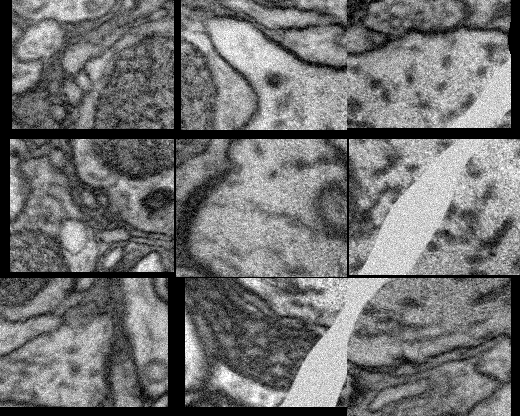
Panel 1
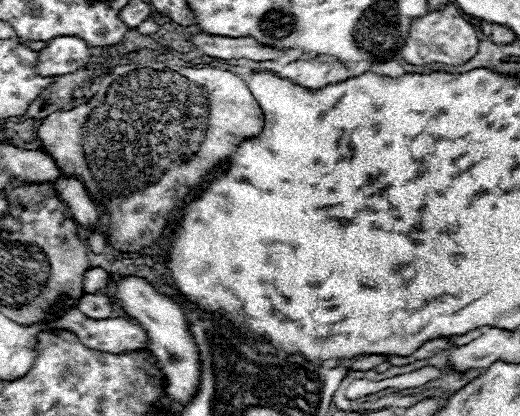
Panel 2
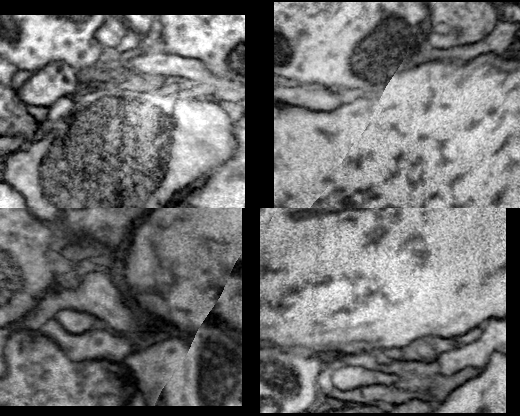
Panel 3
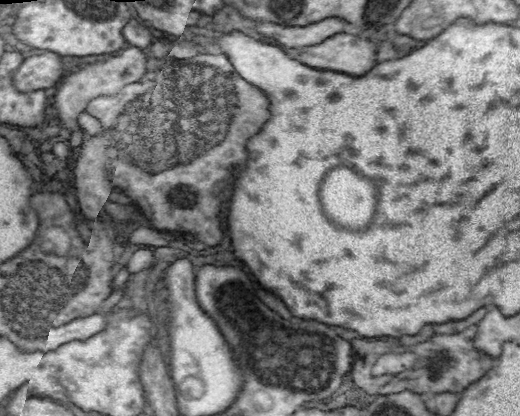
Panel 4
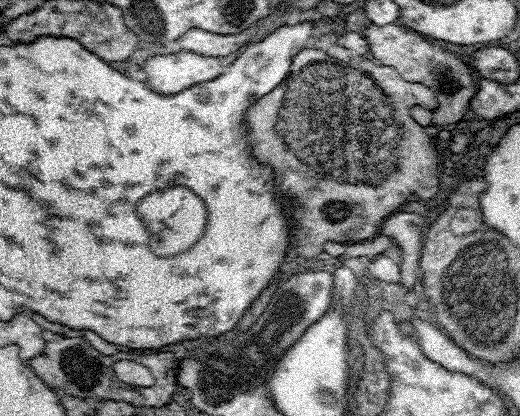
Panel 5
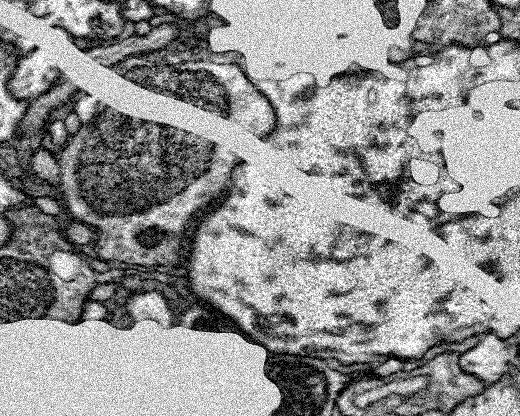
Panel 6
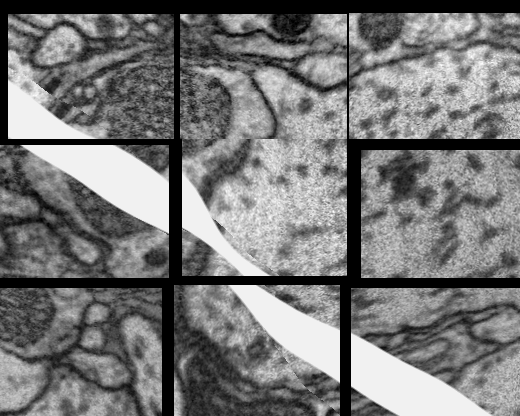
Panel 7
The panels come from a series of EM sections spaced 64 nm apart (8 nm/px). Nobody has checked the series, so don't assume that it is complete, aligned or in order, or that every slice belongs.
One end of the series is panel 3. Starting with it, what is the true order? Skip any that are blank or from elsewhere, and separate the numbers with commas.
3, 2, 7, 6, 1, 4, 5

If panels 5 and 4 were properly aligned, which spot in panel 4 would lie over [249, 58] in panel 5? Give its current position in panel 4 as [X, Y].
[274, 51]

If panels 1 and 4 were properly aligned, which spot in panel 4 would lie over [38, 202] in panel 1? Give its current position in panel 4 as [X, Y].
[41, 237]

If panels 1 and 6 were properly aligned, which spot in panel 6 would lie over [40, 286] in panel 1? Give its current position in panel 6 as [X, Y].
[49, 313]

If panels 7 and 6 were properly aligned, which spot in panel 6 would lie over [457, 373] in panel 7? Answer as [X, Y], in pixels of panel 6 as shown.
[445, 414]

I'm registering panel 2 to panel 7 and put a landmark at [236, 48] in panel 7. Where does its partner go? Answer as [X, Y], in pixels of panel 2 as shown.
[226, 47]

